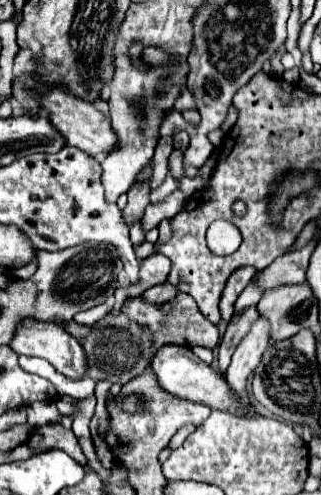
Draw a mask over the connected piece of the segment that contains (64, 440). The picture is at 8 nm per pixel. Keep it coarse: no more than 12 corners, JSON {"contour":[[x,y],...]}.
{"contour":[[60,423],[34,431],[36,449],[62,449],[78,463],[86,457],[72,429]]}

